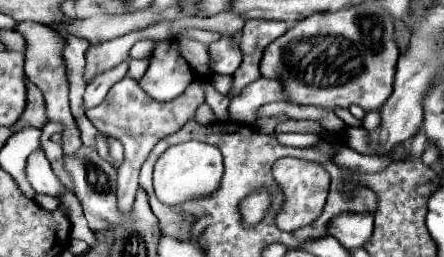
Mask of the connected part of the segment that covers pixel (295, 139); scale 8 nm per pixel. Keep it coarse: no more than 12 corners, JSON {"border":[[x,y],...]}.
{"border":[[283,133],[277,139],[287,147],[315,147],[321,137]]}

